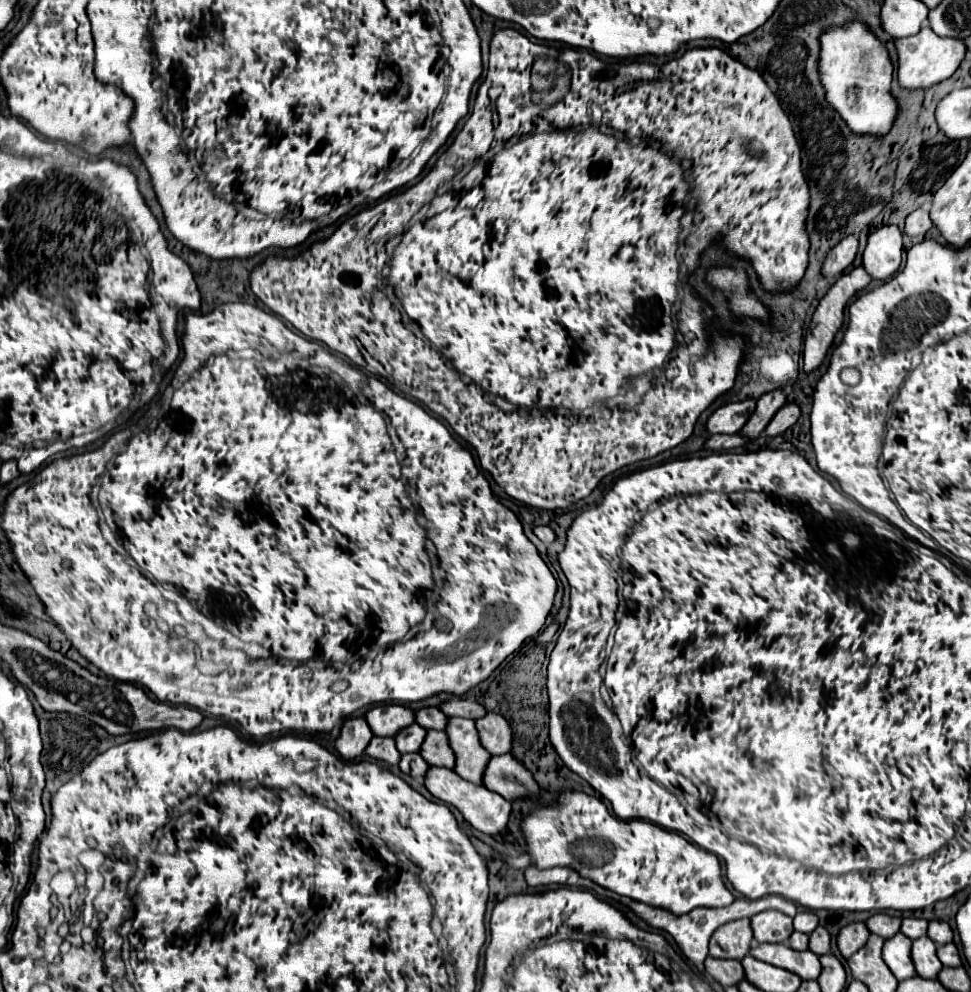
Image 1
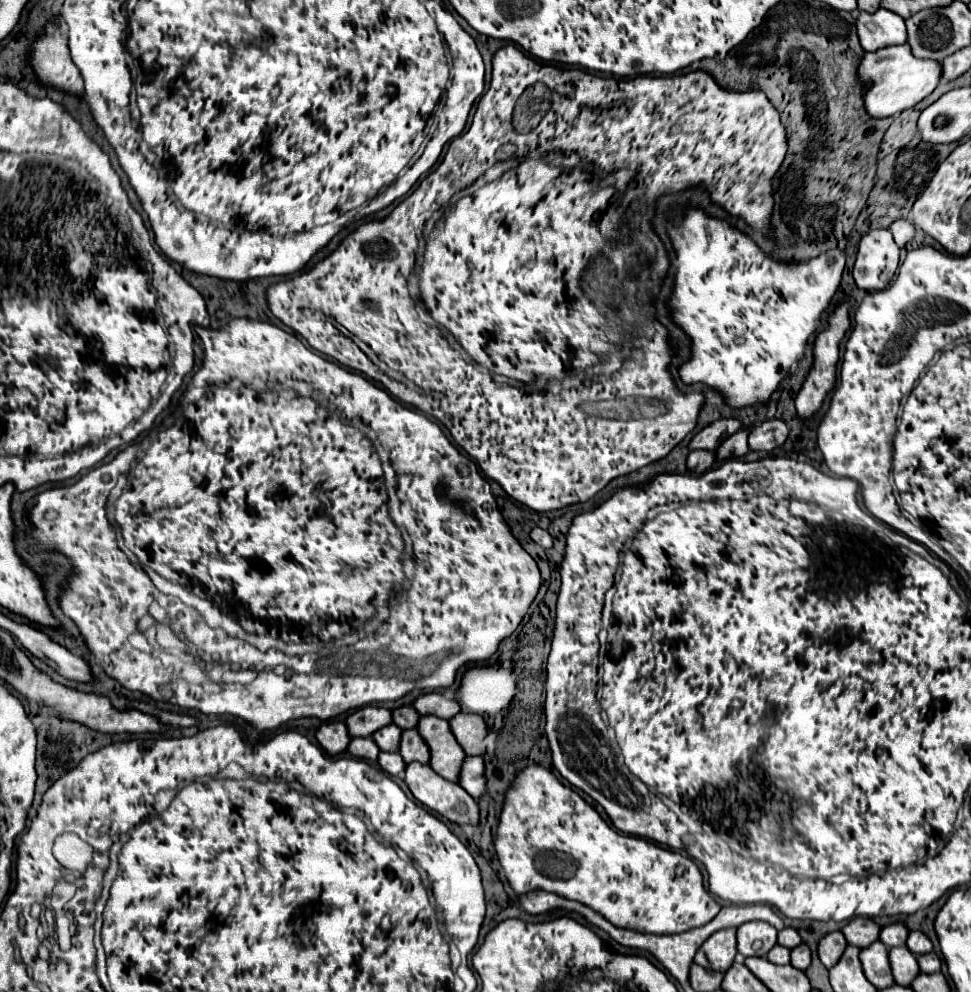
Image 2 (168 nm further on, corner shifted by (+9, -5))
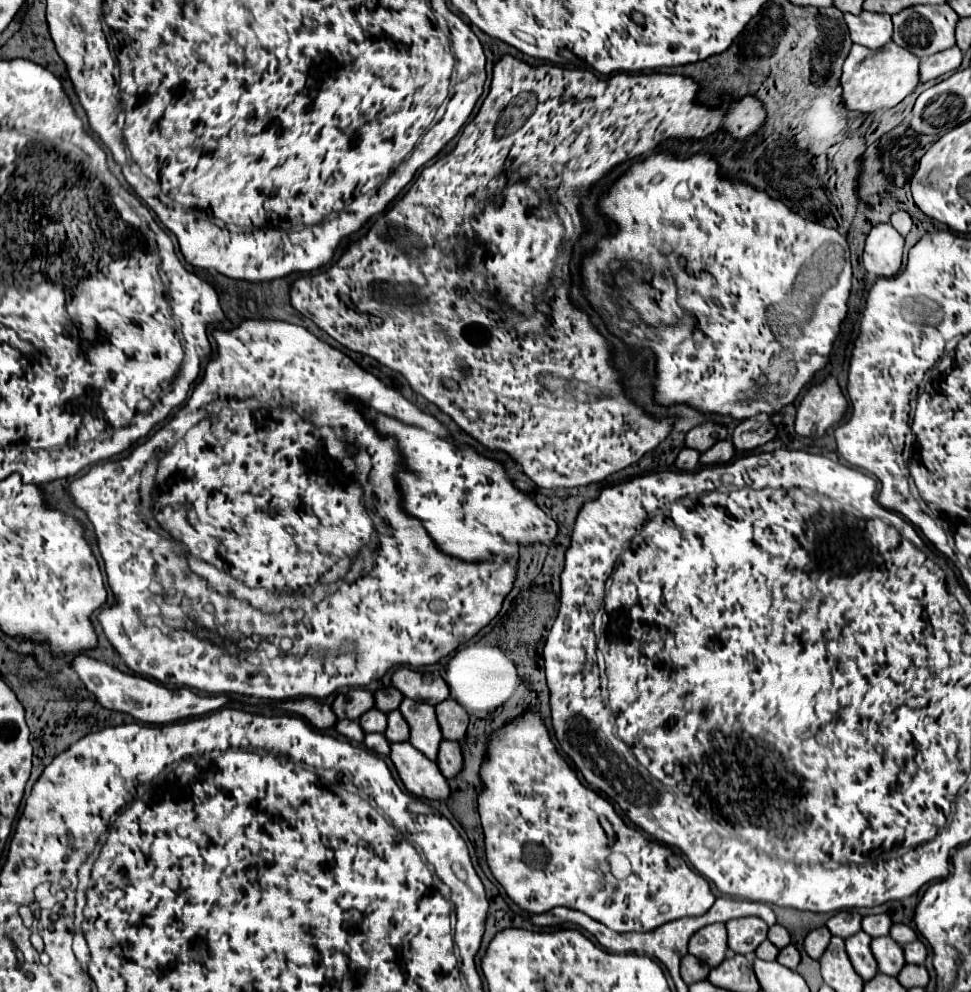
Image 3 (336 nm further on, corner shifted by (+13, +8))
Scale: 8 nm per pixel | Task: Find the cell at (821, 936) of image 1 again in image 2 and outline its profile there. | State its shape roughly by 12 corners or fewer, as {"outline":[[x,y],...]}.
{"outline":[[805,942],[791,950],[791,964],[807,970],[811,950]]}

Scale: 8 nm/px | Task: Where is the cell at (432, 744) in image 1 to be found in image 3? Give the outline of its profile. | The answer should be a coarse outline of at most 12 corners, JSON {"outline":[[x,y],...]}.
{"outline":[[401,711],[387,713],[387,741],[407,741],[409,727]]}

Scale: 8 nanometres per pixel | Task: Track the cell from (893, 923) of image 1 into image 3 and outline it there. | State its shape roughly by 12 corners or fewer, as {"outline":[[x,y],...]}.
{"outline":[[839,911],[825,925],[847,939],[861,931],[857,911]]}

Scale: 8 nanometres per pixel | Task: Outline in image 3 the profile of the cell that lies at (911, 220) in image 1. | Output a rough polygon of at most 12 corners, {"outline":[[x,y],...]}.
{"outline":[[895,211],[891,225],[905,237],[913,221],[909,213]]}

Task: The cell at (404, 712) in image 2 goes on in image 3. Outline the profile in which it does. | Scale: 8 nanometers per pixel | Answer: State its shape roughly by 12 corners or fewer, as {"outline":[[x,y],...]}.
{"outline":[[395,687],[373,693],[375,707],[383,713],[397,709],[401,691]]}

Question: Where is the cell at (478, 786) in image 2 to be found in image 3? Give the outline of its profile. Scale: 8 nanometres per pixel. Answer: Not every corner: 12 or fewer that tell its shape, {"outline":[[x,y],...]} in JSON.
{"outline":[[443,739],[437,767],[447,779],[461,771],[459,743]]}

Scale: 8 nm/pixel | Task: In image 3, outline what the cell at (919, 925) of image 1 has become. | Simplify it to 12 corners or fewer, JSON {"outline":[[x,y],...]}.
{"outline":[[889,915],[863,917],[861,929],[869,937],[889,935]]}

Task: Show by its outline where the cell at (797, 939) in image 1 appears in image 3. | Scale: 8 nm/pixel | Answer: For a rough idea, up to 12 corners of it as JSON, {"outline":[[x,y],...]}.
{"outline":[[763,941],[755,957],[763,961],[775,961],[779,949]]}

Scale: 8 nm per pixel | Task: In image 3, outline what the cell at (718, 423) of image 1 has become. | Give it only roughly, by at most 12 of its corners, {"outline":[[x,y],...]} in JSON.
{"outline":[[719,423],[693,427],[685,447],[705,453],[717,441],[727,439],[727,429]]}

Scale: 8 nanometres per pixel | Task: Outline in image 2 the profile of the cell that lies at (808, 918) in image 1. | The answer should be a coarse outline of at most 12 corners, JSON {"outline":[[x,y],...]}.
{"outline":[[787,926],[779,932],[779,944],[795,948],[801,936],[795,928]]}

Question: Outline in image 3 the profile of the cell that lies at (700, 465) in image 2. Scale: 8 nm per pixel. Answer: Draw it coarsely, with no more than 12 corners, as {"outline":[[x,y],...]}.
{"outline":[[687,447],[675,459],[679,471],[695,471],[699,453]]}

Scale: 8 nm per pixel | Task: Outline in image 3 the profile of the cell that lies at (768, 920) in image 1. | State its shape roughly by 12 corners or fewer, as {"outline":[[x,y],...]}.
{"outline":[[757,917],[725,923],[729,949],[751,955],[767,939]]}

